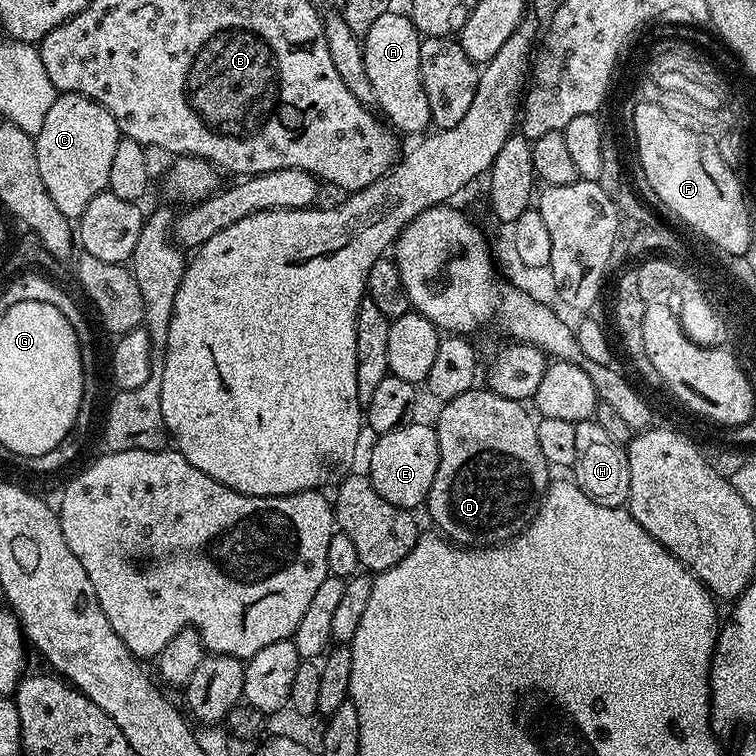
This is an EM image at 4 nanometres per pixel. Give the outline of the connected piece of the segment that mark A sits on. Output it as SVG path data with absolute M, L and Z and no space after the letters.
M399 10L382 14L382 18L377 18L374 26L370 26L370 30L362 36L366 74L370 78L370 86L374 86L375 107L400 134L420 131L423 133L423 128L432 124L430 102L426 98L426 90L422 90L421 39L420 31L414 26L411 15L404 13L403 16Z

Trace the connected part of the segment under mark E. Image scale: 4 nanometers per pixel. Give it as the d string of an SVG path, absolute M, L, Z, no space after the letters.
M405 422L389 432L379 433L375 437L376 445L368 456L366 475L372 481L374 490L399 508L416 510L423 505L430 494L430 486L434 486L434 478L438 474L440 451L438 450L438 434L431 423L411 424Z

